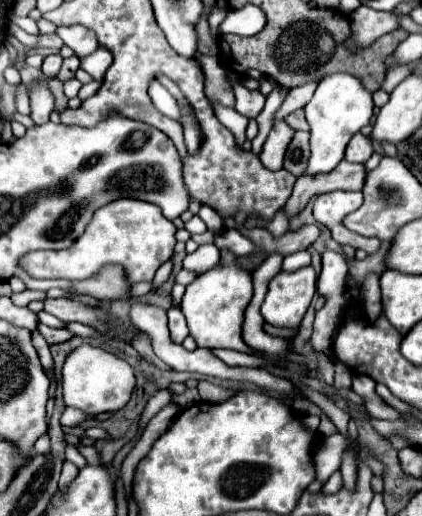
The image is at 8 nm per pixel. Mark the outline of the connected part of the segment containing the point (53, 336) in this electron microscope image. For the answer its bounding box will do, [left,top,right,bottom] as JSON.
[39,323,73,345]

